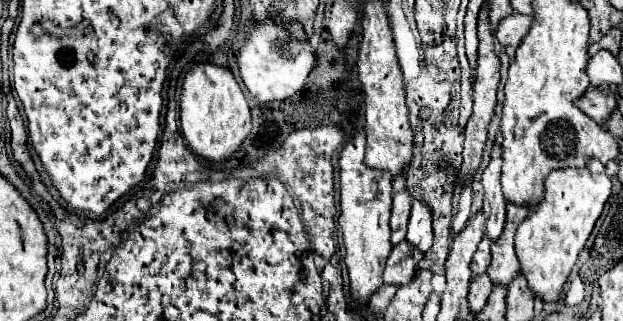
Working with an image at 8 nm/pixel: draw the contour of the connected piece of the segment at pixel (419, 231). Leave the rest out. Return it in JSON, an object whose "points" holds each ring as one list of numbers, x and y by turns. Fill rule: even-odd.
{"points":[[417,199,413,201,411,207,411,217,409,217,409,227,407,227,407,241,415,247,419,247,423,253,429,251,431,241,433,241,433,227,431,227,431,211,429,205,419,203]]}

